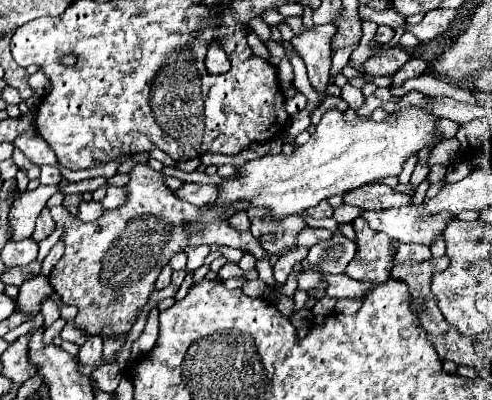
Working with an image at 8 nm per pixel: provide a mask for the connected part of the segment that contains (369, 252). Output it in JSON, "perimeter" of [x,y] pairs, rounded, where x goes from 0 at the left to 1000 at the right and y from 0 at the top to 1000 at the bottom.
{"perimeter":[[[722,545],[715,565],[730,595],[730,635],[709,655],[701,685],[730,705],[783,705],[799,665],[791,590],[752,570],[738,545]]]}

